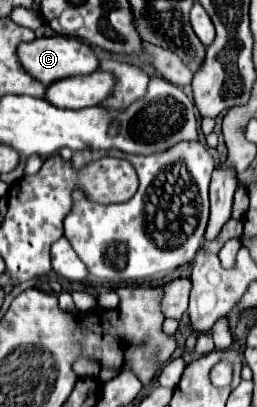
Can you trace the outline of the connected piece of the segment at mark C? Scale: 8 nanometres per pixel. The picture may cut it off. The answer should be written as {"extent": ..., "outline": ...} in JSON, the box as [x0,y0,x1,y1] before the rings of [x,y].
{"extent":[19,34,101,84],"outline":[[[61,34],[25,42],[23,46],[19,46],[19,60],[21,60],[23,68],[43,84],[51,84],[51,82],[71,78],[71,76],[93,74],[95,70],[99,70],[99,62],[101,62],[89,44],[85,44],[77,38],[71,38],[71,36],[61,36]]]}

